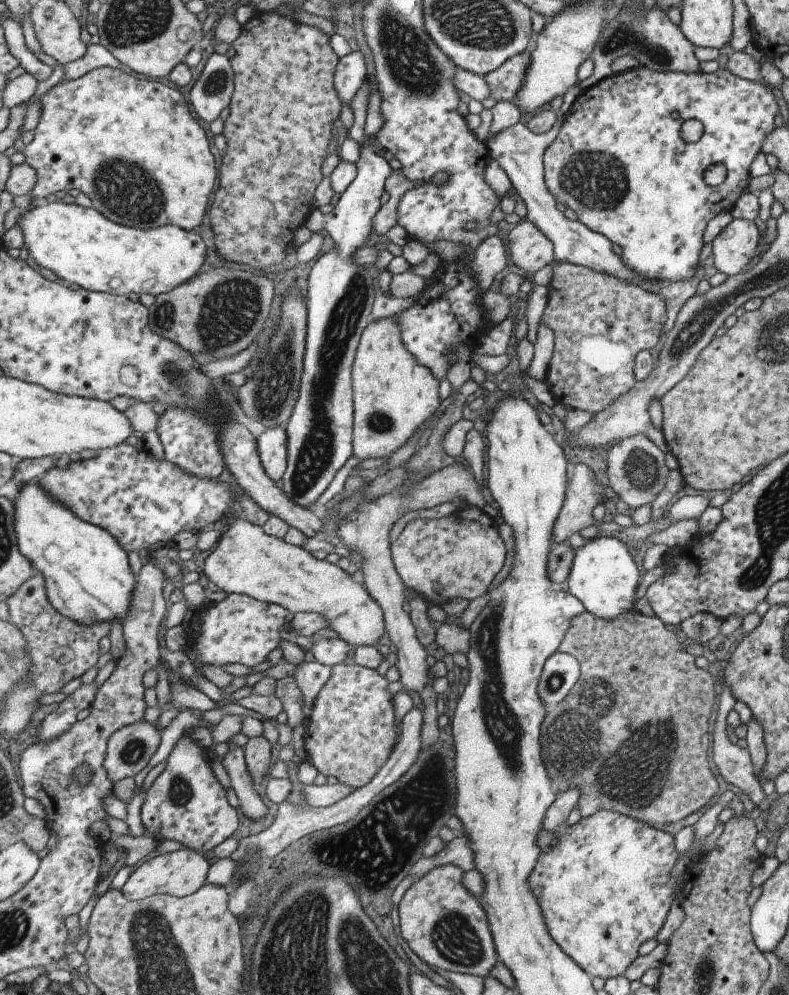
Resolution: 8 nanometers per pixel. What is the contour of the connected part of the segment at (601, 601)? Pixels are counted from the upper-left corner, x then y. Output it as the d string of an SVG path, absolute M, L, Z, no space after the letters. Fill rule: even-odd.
M599 536L573 549L567 577L568 593L574 596L594 617L610 621L633 608L633 591L642 571L632 559L625 543L615 537Z

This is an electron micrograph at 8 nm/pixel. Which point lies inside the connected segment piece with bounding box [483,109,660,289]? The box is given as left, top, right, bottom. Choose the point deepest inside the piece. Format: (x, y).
(518, 152)

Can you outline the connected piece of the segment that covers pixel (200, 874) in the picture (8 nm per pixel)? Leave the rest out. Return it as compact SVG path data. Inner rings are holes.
M191 849L168 852L145 860L137 866L131 871L120 891L127 901L136 901L153 895L184 897L204 885L209 867L210 864L202 854Z

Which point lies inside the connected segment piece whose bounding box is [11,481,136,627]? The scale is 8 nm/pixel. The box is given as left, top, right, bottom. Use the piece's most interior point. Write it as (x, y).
(87, 578)

